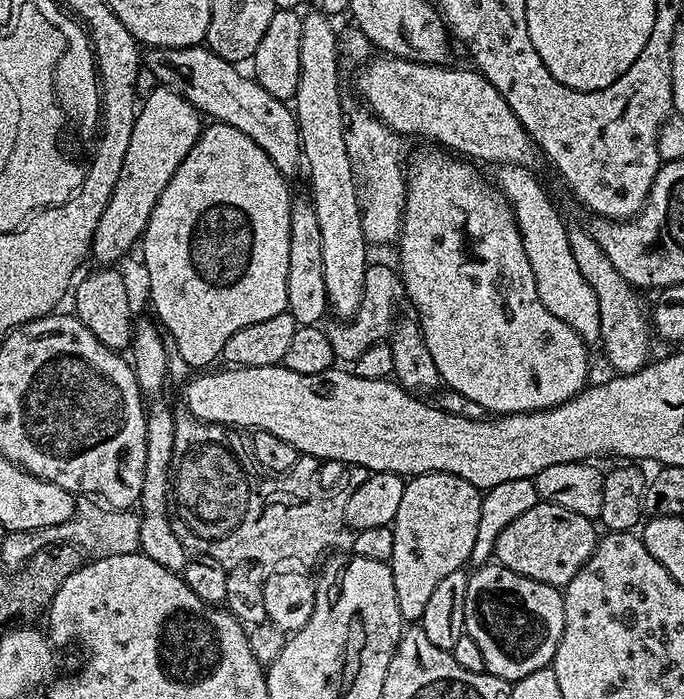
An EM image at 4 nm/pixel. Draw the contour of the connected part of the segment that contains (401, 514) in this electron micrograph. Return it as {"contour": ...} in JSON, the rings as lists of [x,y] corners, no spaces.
{"contour":[[[427,472],[405,483],[402,503],[390,525],[393,534],[390,567],[401,621],[419,622],[438,582],[461,571],[464,563],[471,561],[474,538],[478,538],[481,495],[481,489],[466,482],[466,478],[445,472]]]}

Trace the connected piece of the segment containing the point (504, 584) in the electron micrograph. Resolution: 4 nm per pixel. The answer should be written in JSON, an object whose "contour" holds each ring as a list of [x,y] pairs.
{"contour":[[[495,562],[479,565],[475,571],[469,575],[466,586],[464,631],[474,638],[474,642],[478,642],[478,650],[482,650],[484,659],[484,671],[489,676],[515,682],[526,678],[526,674],[534,674],[534,670],[549,667],[564,629],[564,598],[561,589],[522,574],[514,574],[514,570],[503,568]]]}

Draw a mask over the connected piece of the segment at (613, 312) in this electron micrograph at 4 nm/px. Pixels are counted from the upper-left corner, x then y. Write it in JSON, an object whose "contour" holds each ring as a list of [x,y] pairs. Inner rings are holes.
{"contour":[[[574,226],[568,228],[568,241],[570,242],[570,254],[574,254],[574,262],[578,270],[582,270],[582,278],[590,282],[590,290],[598,298],[598,314],[600,315],[599,343],[604,344],[604,352],[612,363],[612,372],[623,374],[625,372],[637,372],[645,364],[649,363],[648,356],[648,332],[650,336],[650,320],[646,315],[646,308],[640,305],[641,293],[614,270],[610,258],[594,242],[587,227]]]}

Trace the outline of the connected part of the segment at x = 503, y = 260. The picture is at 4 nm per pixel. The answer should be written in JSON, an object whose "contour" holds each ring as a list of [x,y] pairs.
{"contour":[[[428,146],[425,152],[420,152],[416,157],[411,157],[410,167],[406,172],[406,195],[404,198],[404,222],[400,225],[400,264],[398,275],[407,299],[412,299],[416,307],[415,319],[420,321],[420,329],[426,338],[426,347],[434,357],[434,366],[438,366],[441,381],[451,391],[466,394],[473,402],[478,402],[485,413],[503,414],[513,416],[515,412],[537,412],[558,406],[570,398],[583,392],[588,380],[588,352],[589,345],[585,344],[577,332],[570,330],[562,318],[554,318],[546,306],[542,306],[542,298],[538,298],[538,286],[534,282],[534,270],[530,270],[530,258],[526,258],[526,246],[522,246],[522,234],[516,225],[516,216],[506,197],[500,189],[484,181],[484,176],[479,172],[475,163],[453,154],[440,146]]]}

